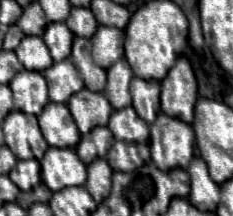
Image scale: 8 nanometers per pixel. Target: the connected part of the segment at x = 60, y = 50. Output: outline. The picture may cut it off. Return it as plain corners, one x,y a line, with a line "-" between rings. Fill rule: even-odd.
51,22
43,34
43,40
53,56
55,62
61,62
69,56
71,42
73,42
73,32
63,24
63,22

